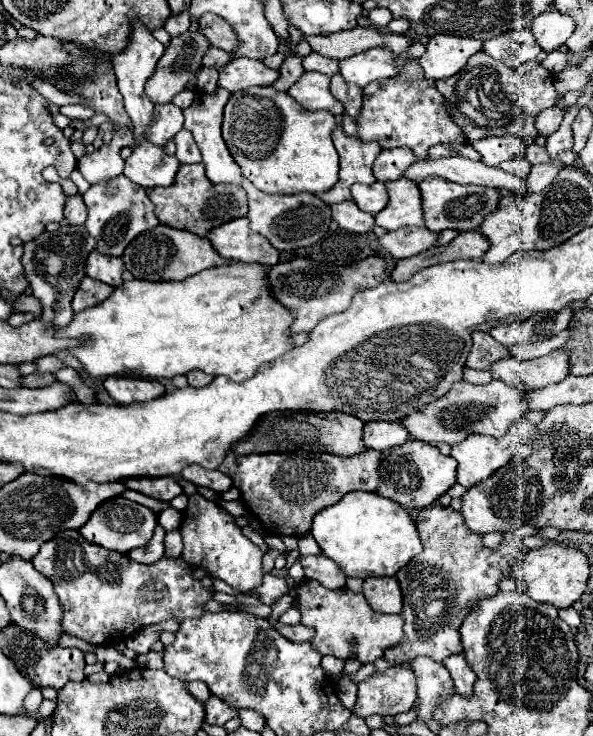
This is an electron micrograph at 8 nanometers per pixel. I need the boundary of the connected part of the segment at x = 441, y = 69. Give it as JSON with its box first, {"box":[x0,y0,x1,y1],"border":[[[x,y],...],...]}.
{"box":[418,35,482,79],"border":[[[436,35],[428,41],[426,53],[418,59],[424,79],[446,79],[456,75],[466,61],[482,49],[482,41],[454,37],[454,35]]]}

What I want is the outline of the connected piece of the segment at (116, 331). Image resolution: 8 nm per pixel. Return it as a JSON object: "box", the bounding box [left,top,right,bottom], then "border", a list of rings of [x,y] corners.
{"box":[56,263,292,381],"border":[[[232,263],[224,267],[204,269],[186,281],[164,281],[150,283],[132,279],[116,287],[114,293],[100,305],[84,309],[74,315],[68,327],[56,331],[56,337],[74,339],[80,345],[70,347],[82,371],[90,377],[146,377],[146,379],[172,379],[200,369],[210,375],[226,375],[232,381],[250,379],[260,365],[270,363],[292,349],[290,323],[292,313],[278,305],[270,291],[264,275],[266,267],[258,263]]]}

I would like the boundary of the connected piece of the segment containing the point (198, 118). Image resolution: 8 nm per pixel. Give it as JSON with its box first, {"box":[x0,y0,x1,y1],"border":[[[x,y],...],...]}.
{"box":[184,87,242,185],"border":[[[220,87],[216,89],[214,95],[206,95],[206,93],[198,91],[194,103],[192,103],[188,109],[184,109],[184,127],[192,131],[194,141],[196,141],[196,145],[198,145],[200,153],[202,153],[202,165],[204,165],[204,169],[206,169],[206,177],[208,177],[212,183],[216,183],[216,185],[218,185],[218,183],[242,185],[242,171],[240,171],[240,167],[234,163],[230,151],[226,149],[226,143],[224,143],[222,131],[220,131],[220,127],[222,127],[222,109],[224,109],[228,97],[230,97],[230,93],[224,91],[224,89],[220,89]]]}

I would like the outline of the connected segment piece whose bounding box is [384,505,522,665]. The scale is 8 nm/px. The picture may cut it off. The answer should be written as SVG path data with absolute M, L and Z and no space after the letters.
M430 505L428 509L424 507L418 517L420 521L416 519L416 527L424 551L396 573L404 595L402 617L406 639L384 653L384 659L392 665L410 665L416 657L442 661L452 653L460 653L462 643L458 629L462 619L480 599L498 593L498 583L510 575L510 567L516 561L514 551L522 551L522 543L514 531L504 533L504 541L498 551L484 547L482 535L470 531L464 525L462 515L450 507Z

